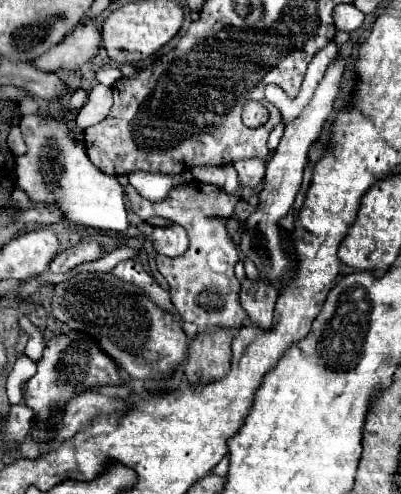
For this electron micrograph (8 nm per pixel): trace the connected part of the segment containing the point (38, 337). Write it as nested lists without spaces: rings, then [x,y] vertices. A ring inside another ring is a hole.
[[[21,317],[21,327],[23,331],[27,333],[29,341],[27,341],[27,347],[25,347],[25,353],[37,361],[43,353],[43,347],[45,347],[45,337],[43,337],[43,329],[39,329],[37,325],[33,325],[27,317]]]

